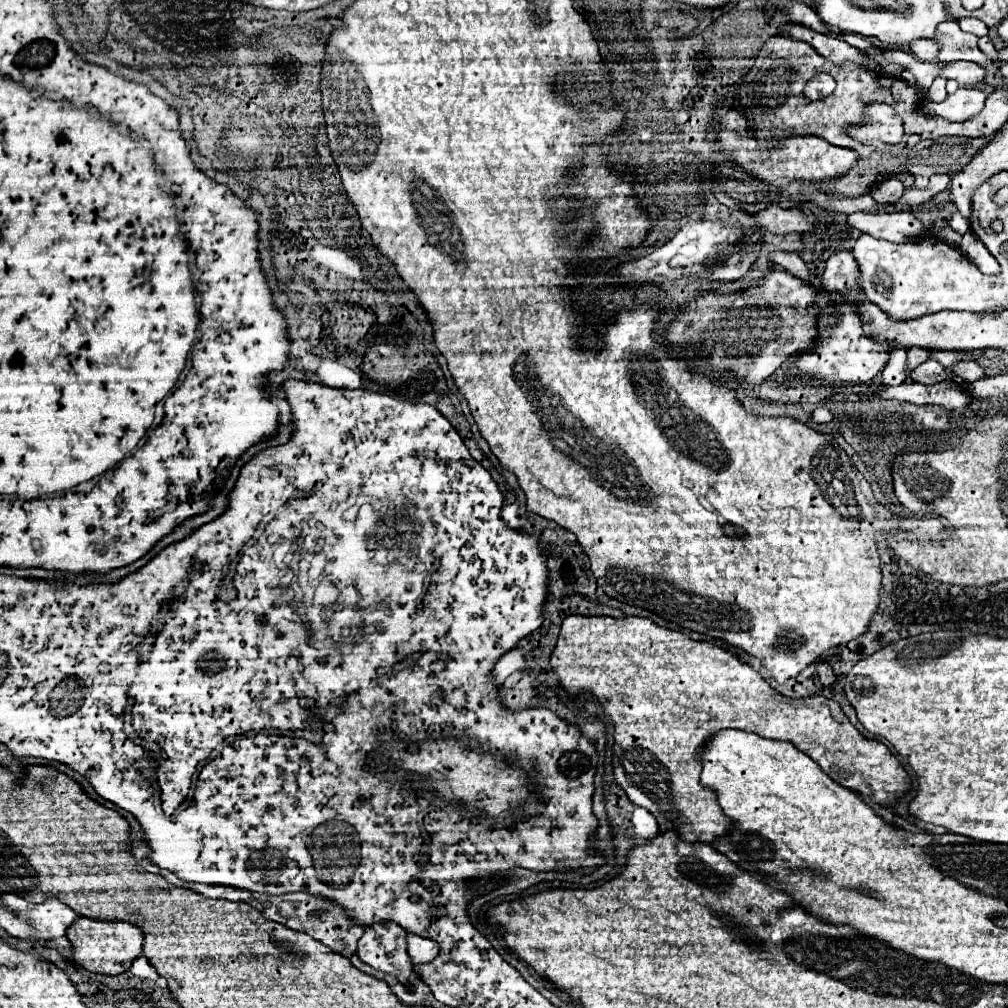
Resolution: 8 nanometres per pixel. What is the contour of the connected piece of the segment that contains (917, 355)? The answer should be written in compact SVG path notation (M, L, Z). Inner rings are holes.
M910 348L908 350L908 360L906 360L906 368L908 370L914 370L918 364L922 364L922 362L928 360L928 354L922 352L922 350L924 348Z

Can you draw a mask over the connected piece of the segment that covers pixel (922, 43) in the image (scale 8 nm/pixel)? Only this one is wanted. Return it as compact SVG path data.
M920 38L916 42L912 42L910 46L912 54L916 54L920 60L924 62L938 62L938 44L934 40L926 40L926 38Z

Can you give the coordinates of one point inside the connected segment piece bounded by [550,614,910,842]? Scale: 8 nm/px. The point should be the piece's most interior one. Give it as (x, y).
(665, 693)

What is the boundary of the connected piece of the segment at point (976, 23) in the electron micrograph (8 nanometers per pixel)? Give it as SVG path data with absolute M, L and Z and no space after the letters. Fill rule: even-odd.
M962 18L958 24L960 24L960 28L964 32L972 32L976 36L986 36L988 34L988 28L980 20L976 20L976 18Z

